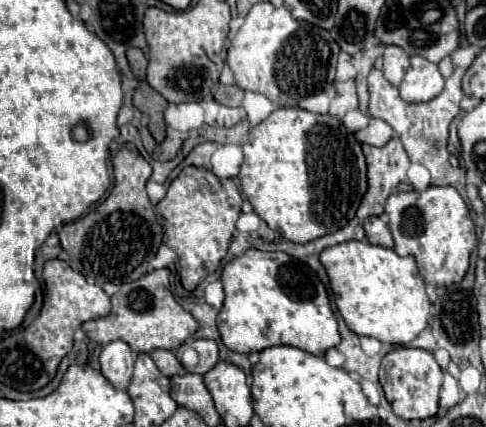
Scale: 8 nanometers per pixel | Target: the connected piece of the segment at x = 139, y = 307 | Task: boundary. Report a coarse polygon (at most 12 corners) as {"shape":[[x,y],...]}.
{"shape":[[166,268],[122,284],[90,340],[176,350],[198,328]]}

